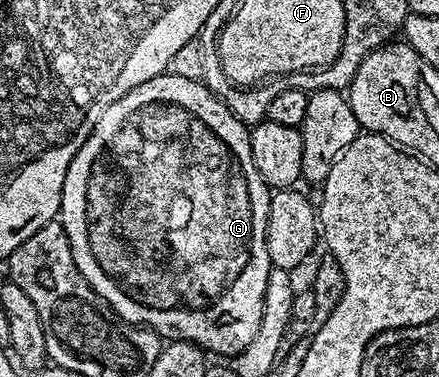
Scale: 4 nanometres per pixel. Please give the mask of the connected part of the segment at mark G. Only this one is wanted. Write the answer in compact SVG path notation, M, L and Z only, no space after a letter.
M167 72L132 88L100 116L88 140L84 140L72 164L66 169L62 185L60 221L66 229L76 268L80 268L84 280L88 280L91 288L118 313L119 318L133 326L155 330L163 340L191 342L211 355L233 356L248 348L252 340L256 340L256 332L260 332L260 320L264 316L264 292L268 288L268 276L272 269L266 243L271 193L271 187L267 186L260 172L256 172L247 123L239 119L209 89L205 81Z

